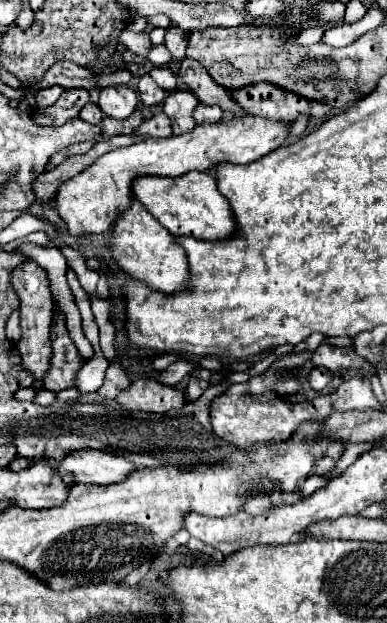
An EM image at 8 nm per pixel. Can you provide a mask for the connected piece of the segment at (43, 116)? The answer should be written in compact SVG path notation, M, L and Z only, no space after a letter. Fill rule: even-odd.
M66 90L52 106L38 110L40 114L32 114L32 120L40 126L62 126L70 118L76 118L80 110L88 104L90 96L86 90Z

